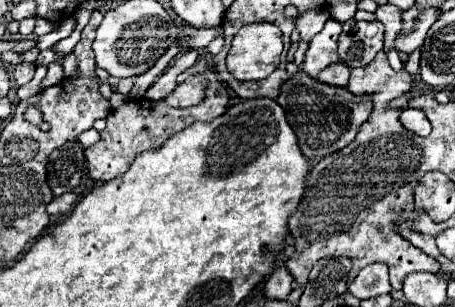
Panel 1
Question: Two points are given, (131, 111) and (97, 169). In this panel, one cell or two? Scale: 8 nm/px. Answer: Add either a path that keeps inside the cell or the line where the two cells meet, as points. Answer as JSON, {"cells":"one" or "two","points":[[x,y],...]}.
{"cells":"one","points":[[122,153],[107,156]]}

